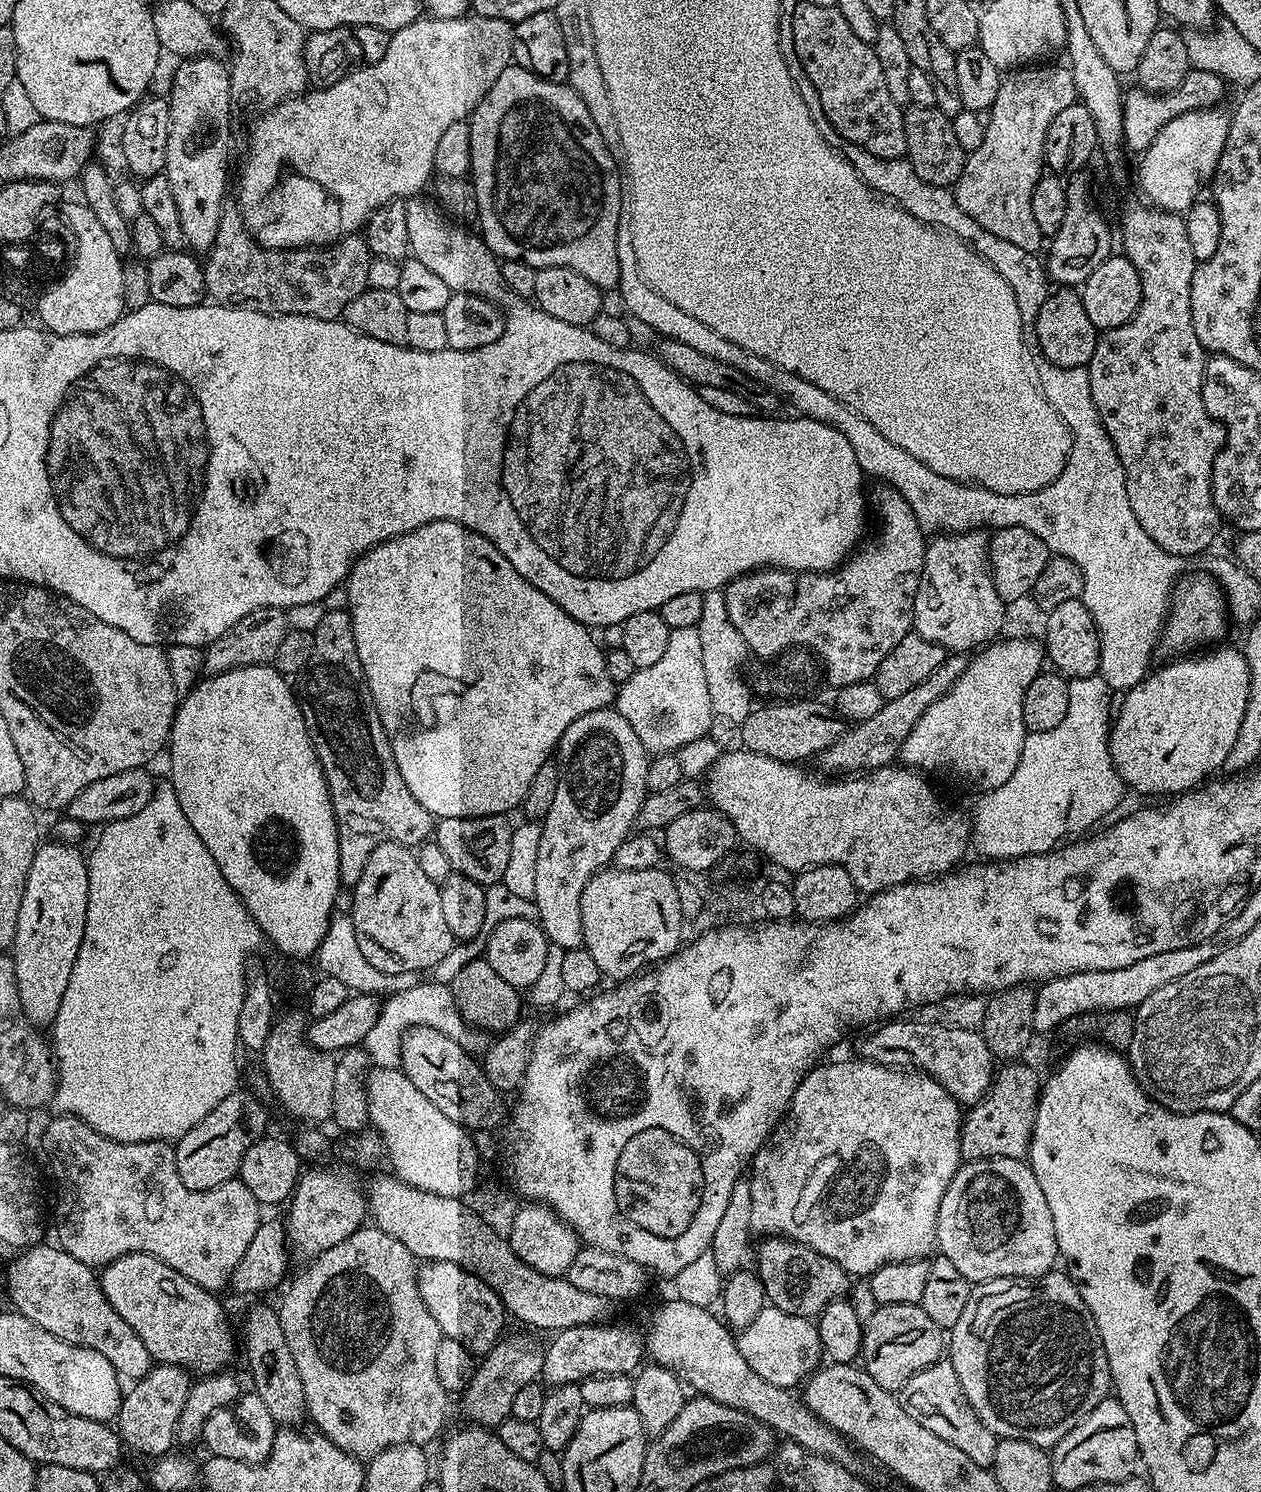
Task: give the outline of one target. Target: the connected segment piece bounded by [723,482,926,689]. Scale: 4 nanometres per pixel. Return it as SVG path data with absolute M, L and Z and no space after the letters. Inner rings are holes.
M883 482L877 483L875 487L876 489L873 492L871 489L870 492L870 508L871 511L872 508L876 511L876 516L880 519L880 532L874 533L873 536L871 533L839 568L831 572L787 572L785 568L762 568L745 572L743 576L736 576L729 584L724 585L726 614L729 615L735 629L745 640L747 651L752 656L753 654L761 656L762 659L768 660L767 662L772 662L789 650L807 650L812 653L813 657L818 658L819 663L822 665L823 679L825 676L832 683L831 687L838 689L850 686L854 682L872 680L875 677L878 666L882 666L882 658L886 658L886 654L890 654L890 650L894 650L894 646L898 646L898 642L902 642L902 638L906 638L906 634L913 631L914 594L918 594L918 582L922 578L926 534L918 526L918 518L914 514L914 510L910 510L910 502L906 502L906 498L902 498L902 494L898 494L898 490Z

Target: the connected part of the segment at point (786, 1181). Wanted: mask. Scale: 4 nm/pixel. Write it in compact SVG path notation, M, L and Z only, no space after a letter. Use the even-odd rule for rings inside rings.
M855 1059L840 1060L837 1064L817 1063L812 1071L804 1075L798 1090L794 1090L794 1098L790 1102L788 1111L784 1113L784 1119L776 1125L768 1141L752 1158L750 1226L753 1233L764 1238L785 1236L787 1240L802 1242L806 1246L815 1248L818 1254L826 1258L834 1258L834 1262L838 1262L838 1266L842 1266L842 1270L846 1270L849 1277L867 1278L883 1264L923 1260L936 1248L936 1223L938 1210L942 1206L942 1194L946 1194L946 1186L950 1186L954 1174L962 1163L960 1154L962 1105L934 1077L925 1075L921 1071L901 1070L899 1067L888 1067L872 1060Z

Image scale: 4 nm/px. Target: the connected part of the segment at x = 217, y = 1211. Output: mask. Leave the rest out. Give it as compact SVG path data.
M56 1114L53 1117L44 1128L44 1156L56 1183L56 1236L60 1239L57 1241L66 1254L93 1270L100 1270L126 1254L141 1252L166 1262L166 1266L210 1293L220 1294L231 1285L238 1259L236 1235L240 1224L255 1226L262 1220L262 1206L239 1178L210 1190L190 1190L178 1178L176 1149L171 1143L147 1140L127 1144L99 1136L77 1116Z

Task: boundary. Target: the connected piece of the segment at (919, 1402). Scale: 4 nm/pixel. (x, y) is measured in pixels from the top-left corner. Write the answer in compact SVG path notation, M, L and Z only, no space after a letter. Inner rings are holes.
M942 1358L926 1370L914 1374L914 1378L900 1388L898 1399L902 1410L906 1410L910 1418L922 1422L926 1430L938 1434L938 1438L950 1442L950 1446L958 1446L962 1454L969 1456L970 1462L978 1462L978 1466L991 1469L998 1438L970 1406L962 1390L962 1382L958 1382L958 1374L954 1374L951 1360Z

